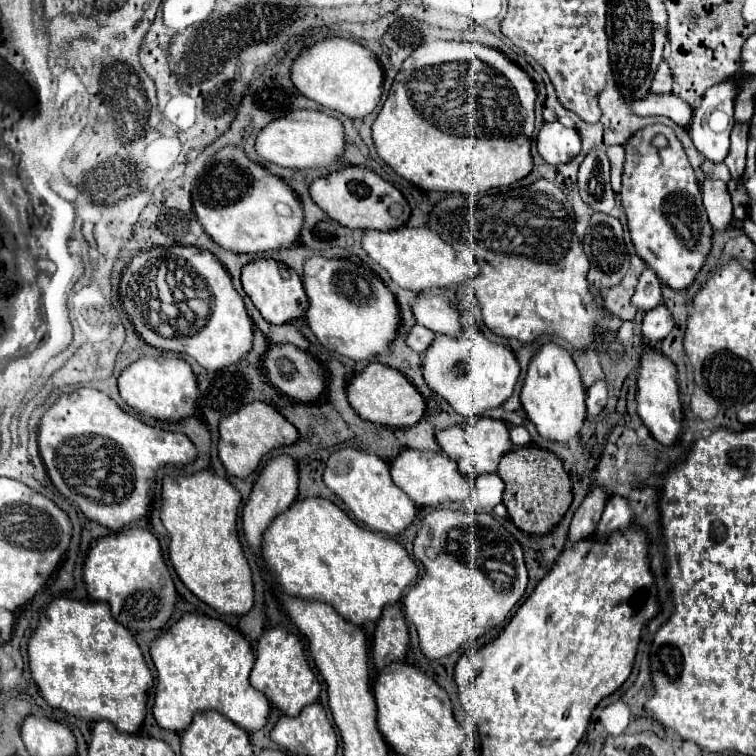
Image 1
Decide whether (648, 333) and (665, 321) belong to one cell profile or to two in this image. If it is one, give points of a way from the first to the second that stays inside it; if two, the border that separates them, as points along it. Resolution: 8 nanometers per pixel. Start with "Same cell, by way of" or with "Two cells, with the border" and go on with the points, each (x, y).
Same cell, by way of (654, 333)

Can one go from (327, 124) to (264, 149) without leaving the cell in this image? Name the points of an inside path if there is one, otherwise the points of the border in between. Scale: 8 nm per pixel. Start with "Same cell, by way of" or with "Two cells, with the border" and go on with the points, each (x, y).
Same cell, by way of (293, 134)

